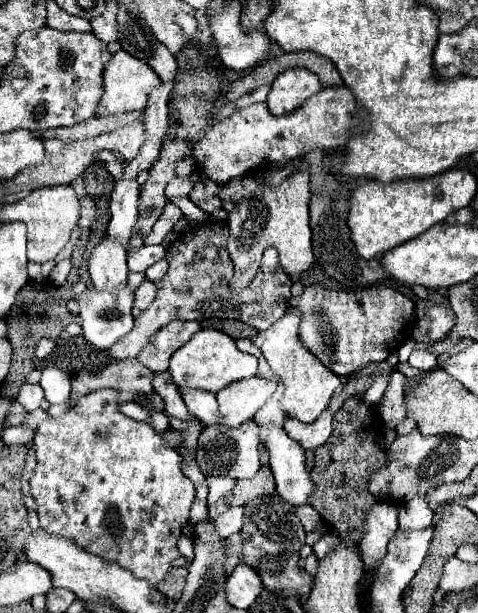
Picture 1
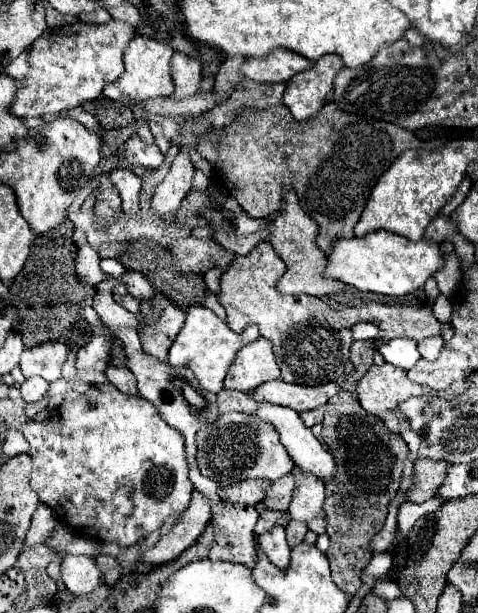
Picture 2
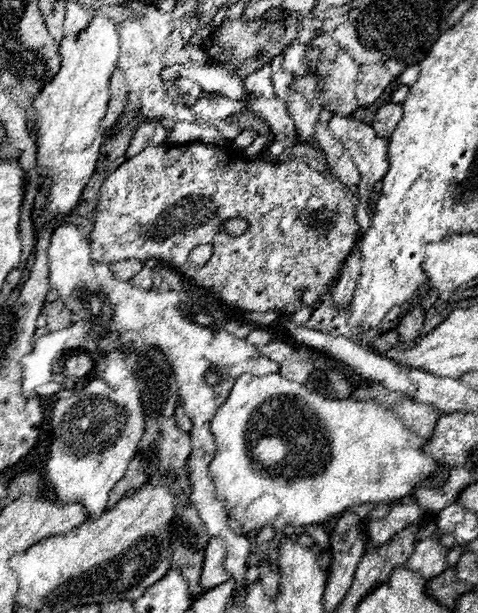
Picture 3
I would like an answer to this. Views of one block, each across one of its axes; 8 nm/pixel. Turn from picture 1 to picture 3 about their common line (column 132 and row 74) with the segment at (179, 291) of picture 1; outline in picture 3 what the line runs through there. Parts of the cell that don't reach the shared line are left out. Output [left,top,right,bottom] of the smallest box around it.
[318,50,360,116]

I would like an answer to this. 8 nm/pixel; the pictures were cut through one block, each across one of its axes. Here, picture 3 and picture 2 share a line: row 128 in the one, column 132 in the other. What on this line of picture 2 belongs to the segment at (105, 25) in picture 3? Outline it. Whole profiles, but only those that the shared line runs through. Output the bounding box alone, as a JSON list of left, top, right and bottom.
[104,36,174,104]

